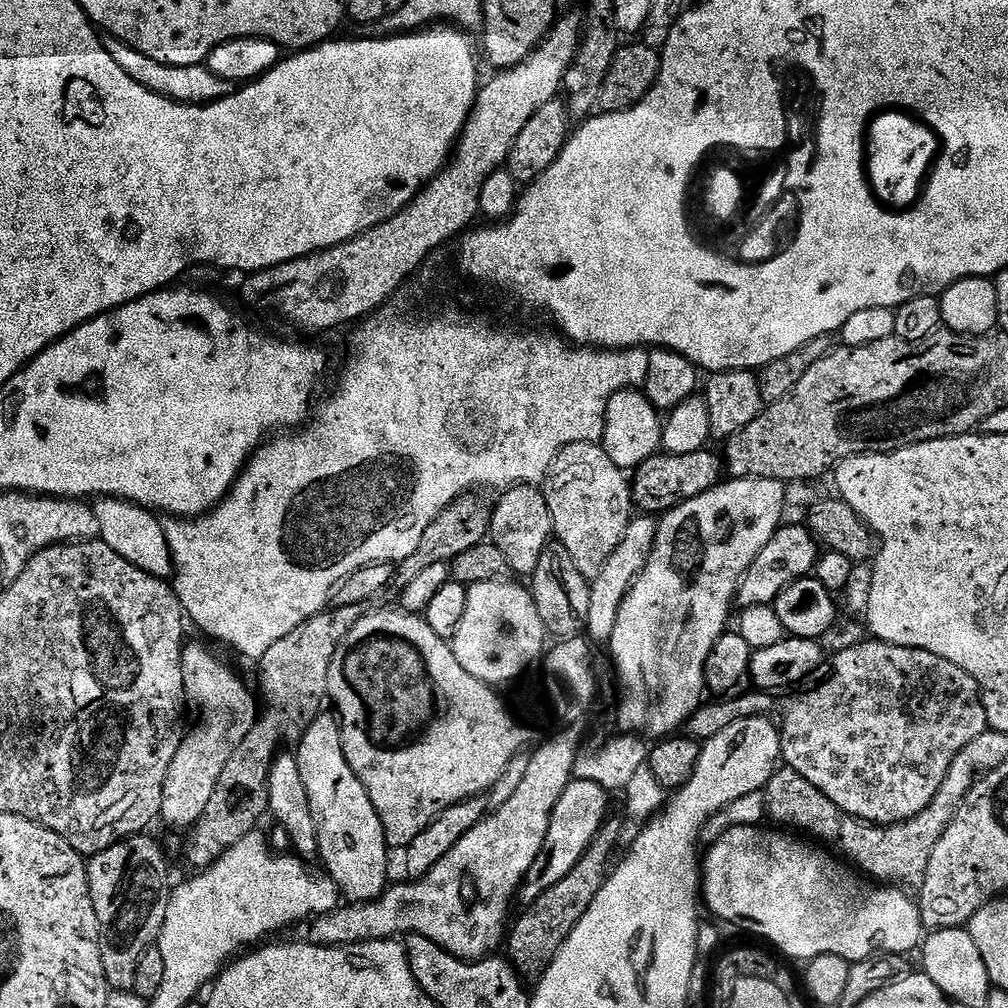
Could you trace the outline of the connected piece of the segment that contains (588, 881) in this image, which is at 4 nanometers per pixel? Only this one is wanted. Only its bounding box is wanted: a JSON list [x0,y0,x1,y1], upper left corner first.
[506,818,620,982]

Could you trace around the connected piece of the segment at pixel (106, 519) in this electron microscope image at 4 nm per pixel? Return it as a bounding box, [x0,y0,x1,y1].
[93,497,173,579]

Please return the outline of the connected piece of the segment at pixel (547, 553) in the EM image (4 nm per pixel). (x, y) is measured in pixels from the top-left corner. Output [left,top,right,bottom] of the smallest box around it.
[530,542,590,638]

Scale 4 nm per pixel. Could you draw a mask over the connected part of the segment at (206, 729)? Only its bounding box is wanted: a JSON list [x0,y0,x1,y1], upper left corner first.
[160,644,258,830]

